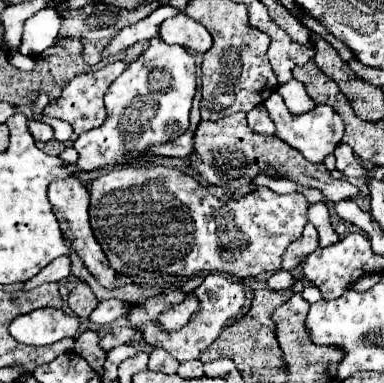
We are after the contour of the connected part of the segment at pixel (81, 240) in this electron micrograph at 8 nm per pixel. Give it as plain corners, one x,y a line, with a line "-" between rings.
73,176
73,178
67,178
67,180
55,180
49,184
49,202
53,206
53,214
61,226
61,232
63,232
63,238
71,242
73,250
79,254
79,258
83,260
85,268
95,276
95,280
113,290
115,288
115,270
107,264
107,258
99,246
99,242
95,240
93,232
91,232
91,226
89,226
89,214
87,214
87,208
89,208
89,196
87,196
87,188

